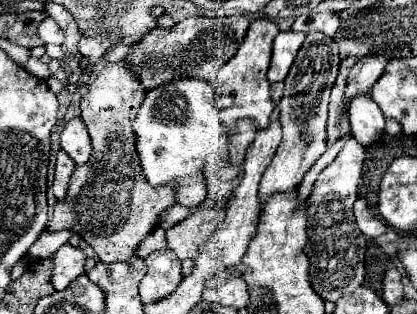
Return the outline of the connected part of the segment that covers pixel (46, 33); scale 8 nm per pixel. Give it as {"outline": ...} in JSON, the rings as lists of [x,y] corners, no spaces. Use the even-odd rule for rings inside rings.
{"outline":[[[45,18],[39,24],[39,38],[43,40],[43,44],[63,44],[63,30],[57,26],[55,20]]]}

